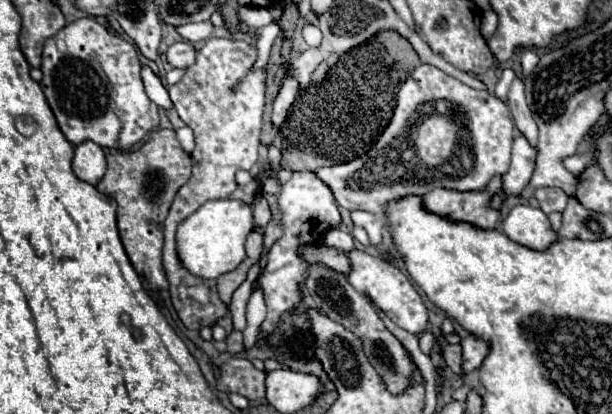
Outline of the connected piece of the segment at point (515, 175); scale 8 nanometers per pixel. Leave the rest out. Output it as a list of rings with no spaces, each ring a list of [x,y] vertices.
[[[516,137],[514,147],[512,147],[510,169],[502,175],[502,191],[500,191],[500,195],[494,193],[490,199],[492,209],[500,209],[506,197],[520,195],[520,191],[532,177],[534,159],[536,159],[536,149],[530,147],[530,143],[524,137]]]

